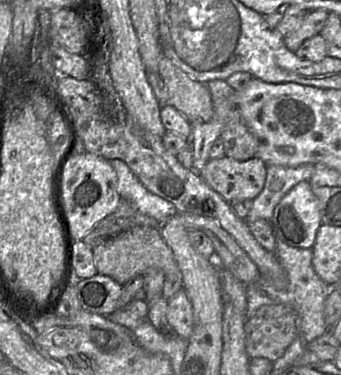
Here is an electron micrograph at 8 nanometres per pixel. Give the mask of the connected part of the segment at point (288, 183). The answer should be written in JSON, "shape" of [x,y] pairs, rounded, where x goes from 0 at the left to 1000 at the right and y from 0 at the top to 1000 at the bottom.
{"shape":[[[915,437],[871,445],[795,440],[783,445],[768,509],[739,533],[739,552],[716,587],[745,592],[760,584],[792,587],[821,533],[874,488],[903,483],[924,456]]]}

